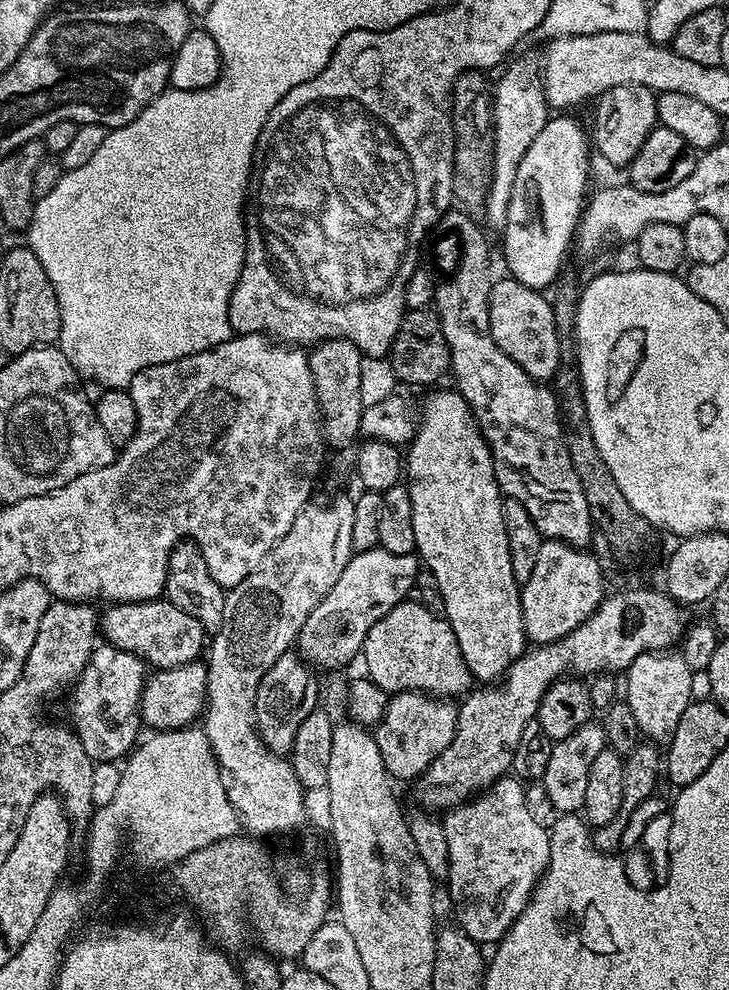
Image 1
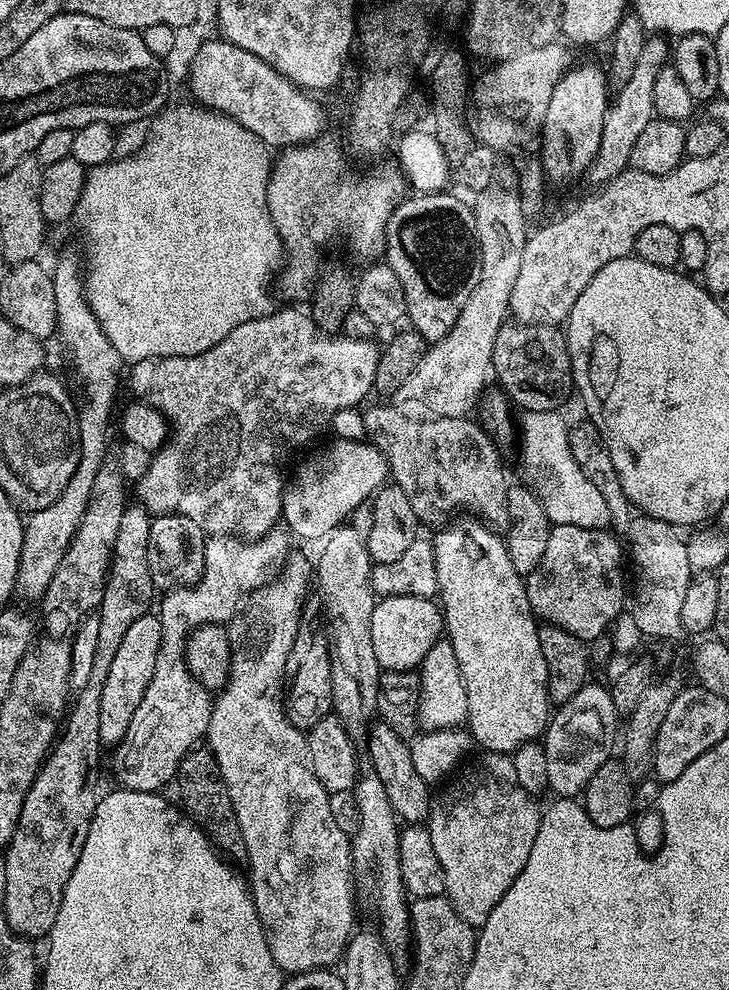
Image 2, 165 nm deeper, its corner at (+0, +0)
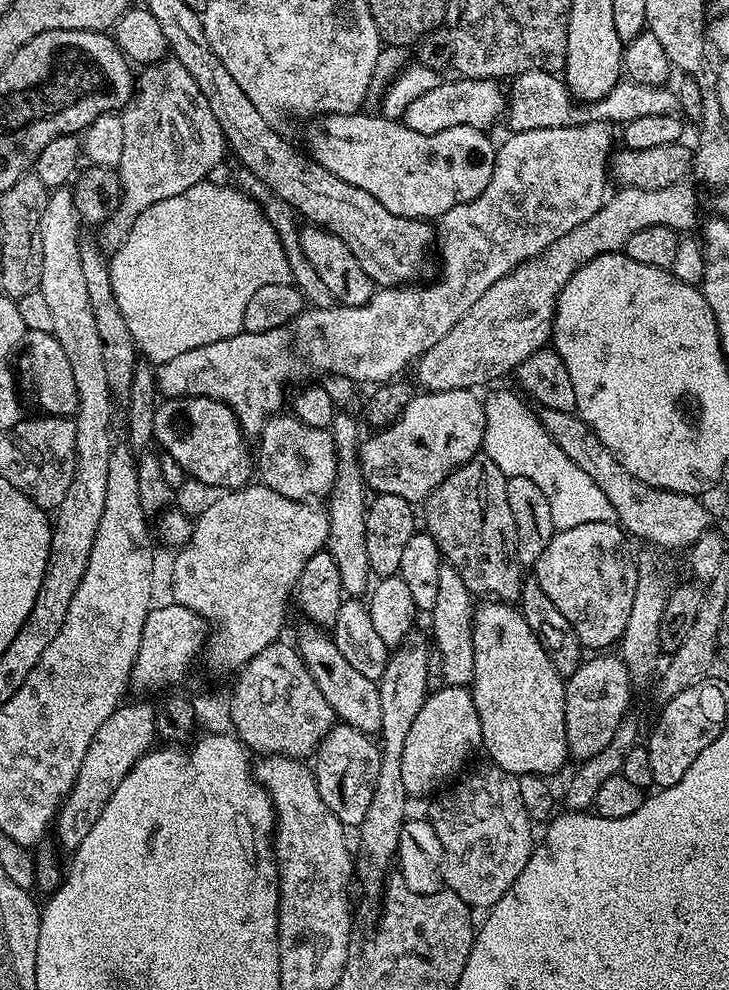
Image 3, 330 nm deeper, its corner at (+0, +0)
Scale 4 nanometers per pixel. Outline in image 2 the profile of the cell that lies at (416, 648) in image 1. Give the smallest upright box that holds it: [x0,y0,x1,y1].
[370,596,444,672]

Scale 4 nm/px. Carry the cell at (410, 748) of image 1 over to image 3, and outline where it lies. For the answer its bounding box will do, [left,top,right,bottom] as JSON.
[430,567,474,688]

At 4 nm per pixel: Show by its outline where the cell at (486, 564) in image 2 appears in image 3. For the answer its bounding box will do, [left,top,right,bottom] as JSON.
[470,599,569,778]

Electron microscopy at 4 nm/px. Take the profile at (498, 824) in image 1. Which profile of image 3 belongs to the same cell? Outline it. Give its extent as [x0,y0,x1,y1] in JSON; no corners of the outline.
[430,766,534,910]

